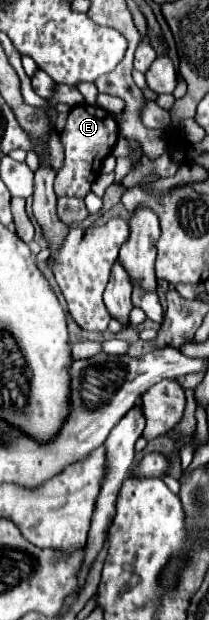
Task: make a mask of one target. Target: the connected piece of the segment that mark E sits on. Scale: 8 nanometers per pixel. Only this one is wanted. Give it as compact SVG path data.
M77 105L71 109L65 129L61 133L61 145L65 149L65 165L57 171L55 193L57 197L85 199L91 191L91 183L99 173L101 161L111 153L117 141L117 123L111 113L95 105Z

